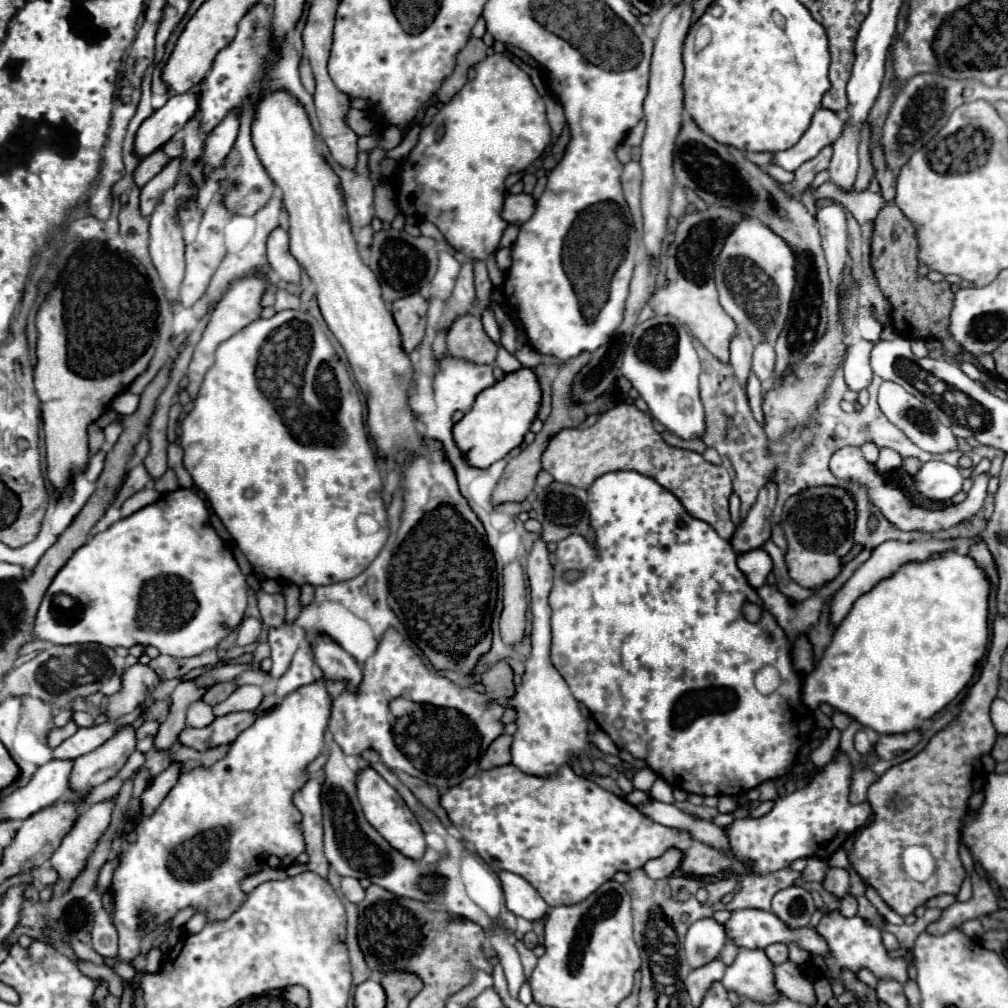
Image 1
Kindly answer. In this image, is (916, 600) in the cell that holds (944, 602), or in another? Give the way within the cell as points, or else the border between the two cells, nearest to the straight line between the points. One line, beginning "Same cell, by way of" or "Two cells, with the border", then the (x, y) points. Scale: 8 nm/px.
Same cell, by way of (934, 594)

